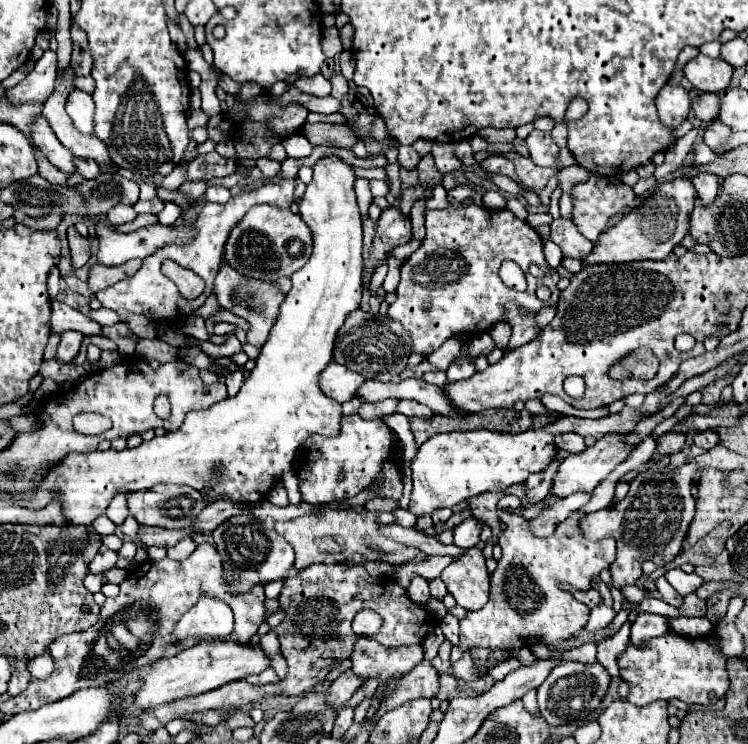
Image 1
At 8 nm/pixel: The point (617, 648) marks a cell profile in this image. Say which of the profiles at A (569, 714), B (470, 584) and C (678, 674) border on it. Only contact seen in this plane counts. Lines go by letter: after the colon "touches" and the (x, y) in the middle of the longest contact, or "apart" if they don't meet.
A: touches (605, 668)
B: apart
C: touches (618, 659)

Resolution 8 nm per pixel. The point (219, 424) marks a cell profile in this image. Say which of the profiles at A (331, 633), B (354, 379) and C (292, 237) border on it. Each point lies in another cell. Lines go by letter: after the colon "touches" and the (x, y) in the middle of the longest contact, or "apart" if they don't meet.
A: apart
B: touches (321, 388)
C: touches (311, 246)

